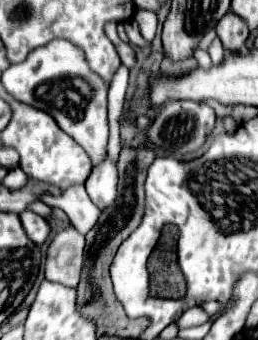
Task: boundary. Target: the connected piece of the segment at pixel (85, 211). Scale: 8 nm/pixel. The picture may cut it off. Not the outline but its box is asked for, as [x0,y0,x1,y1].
[39,185,101,235]

